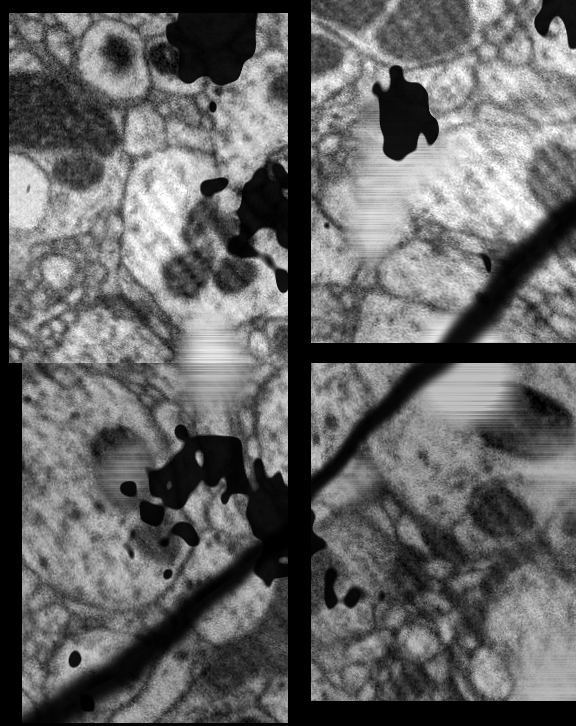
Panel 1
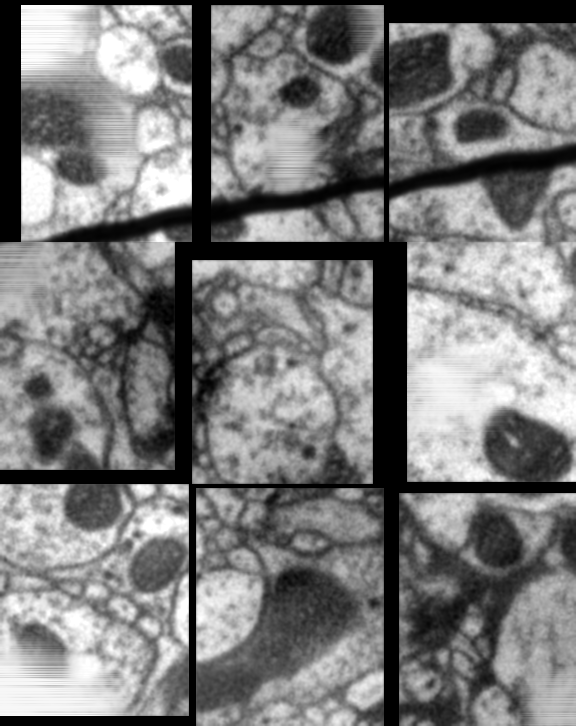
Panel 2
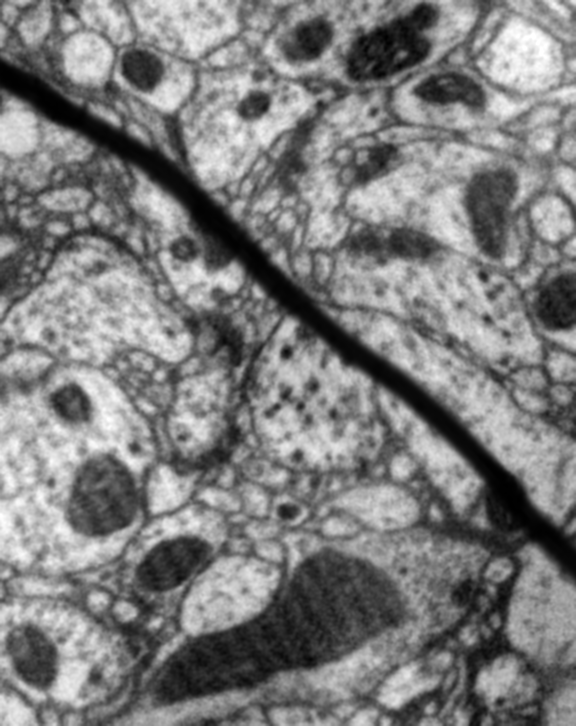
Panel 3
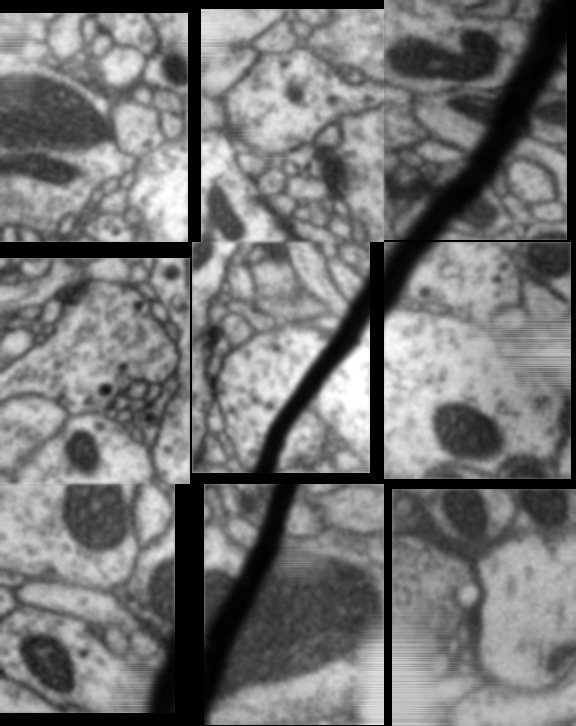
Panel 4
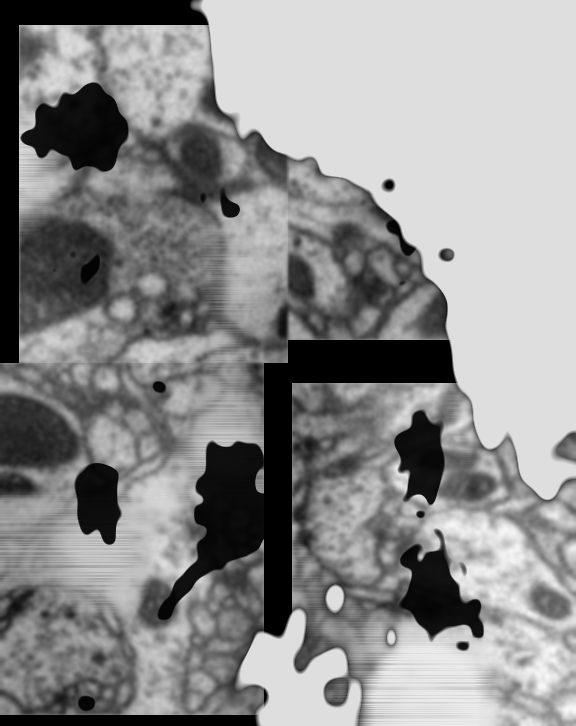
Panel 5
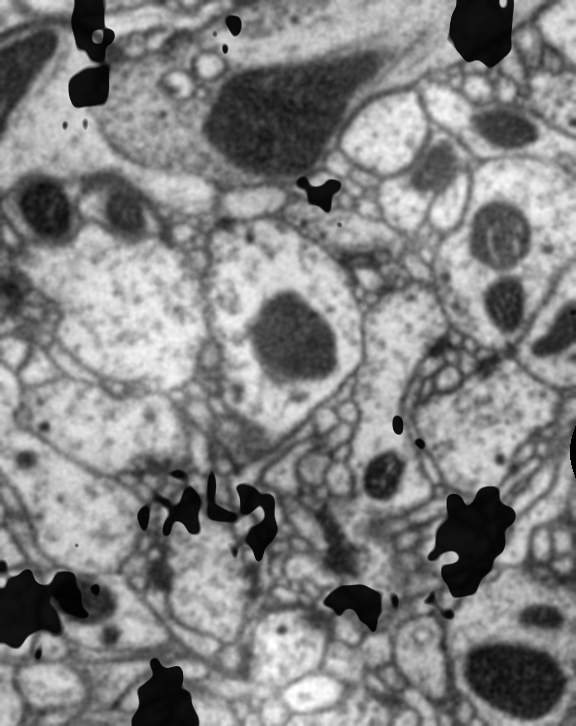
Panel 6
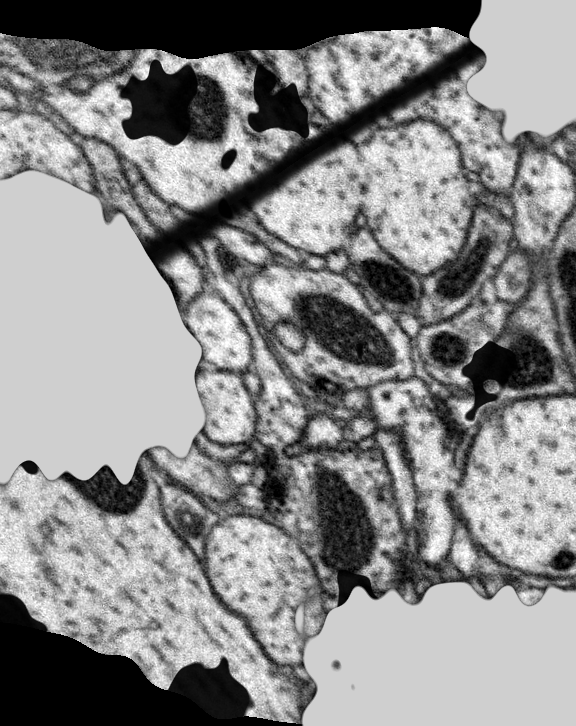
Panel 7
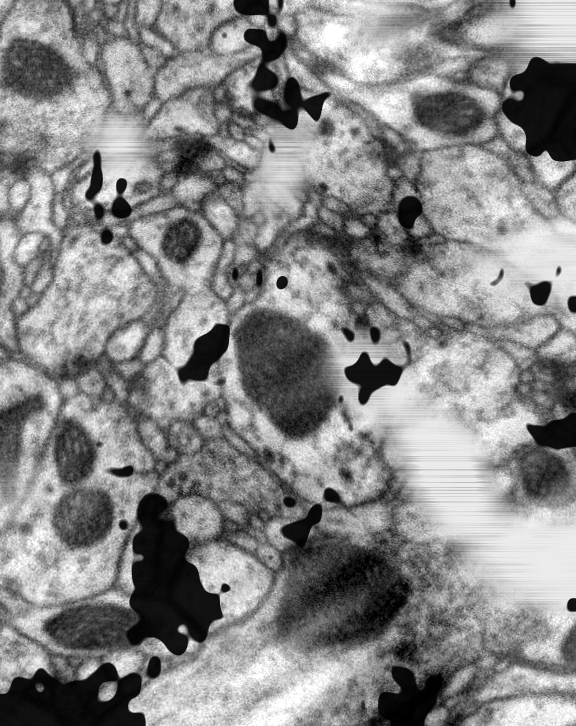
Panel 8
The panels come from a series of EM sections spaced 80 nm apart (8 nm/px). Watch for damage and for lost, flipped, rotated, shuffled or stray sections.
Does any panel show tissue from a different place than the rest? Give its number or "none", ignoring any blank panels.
7

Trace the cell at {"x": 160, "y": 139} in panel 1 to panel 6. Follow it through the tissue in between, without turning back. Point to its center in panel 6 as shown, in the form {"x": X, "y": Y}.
{"x": 419, "y": 654}

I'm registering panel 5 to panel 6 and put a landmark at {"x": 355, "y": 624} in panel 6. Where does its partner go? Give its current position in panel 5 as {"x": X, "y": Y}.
{"x": 172, "y": 464}

